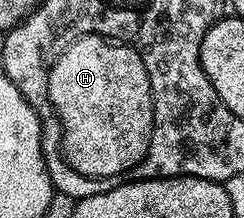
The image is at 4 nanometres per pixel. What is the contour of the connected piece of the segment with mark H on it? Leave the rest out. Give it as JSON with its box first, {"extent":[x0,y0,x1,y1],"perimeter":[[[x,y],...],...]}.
{"extent":[47,35,155,179],"perimeter":[[[83,35],[75,39],[55,60],[49,74],[49,90],[47,91],[48,103],[55,110],[55,115],[59,119],[60,125],[60,149],[66,162],[72,166],[79,174],[85,174],[91,179],[112,179],[115,176],[127,171],[132,171],[139,164],[141,158],[148,152],[149,142],[152,140],[152,128],[155,125],[155,115],[153,114],[152,88],[149,82],[148,70],[145,68],[144,60],[138,51],[130,45],[122,42],[114,42],[106,37],[97,35]]]}

